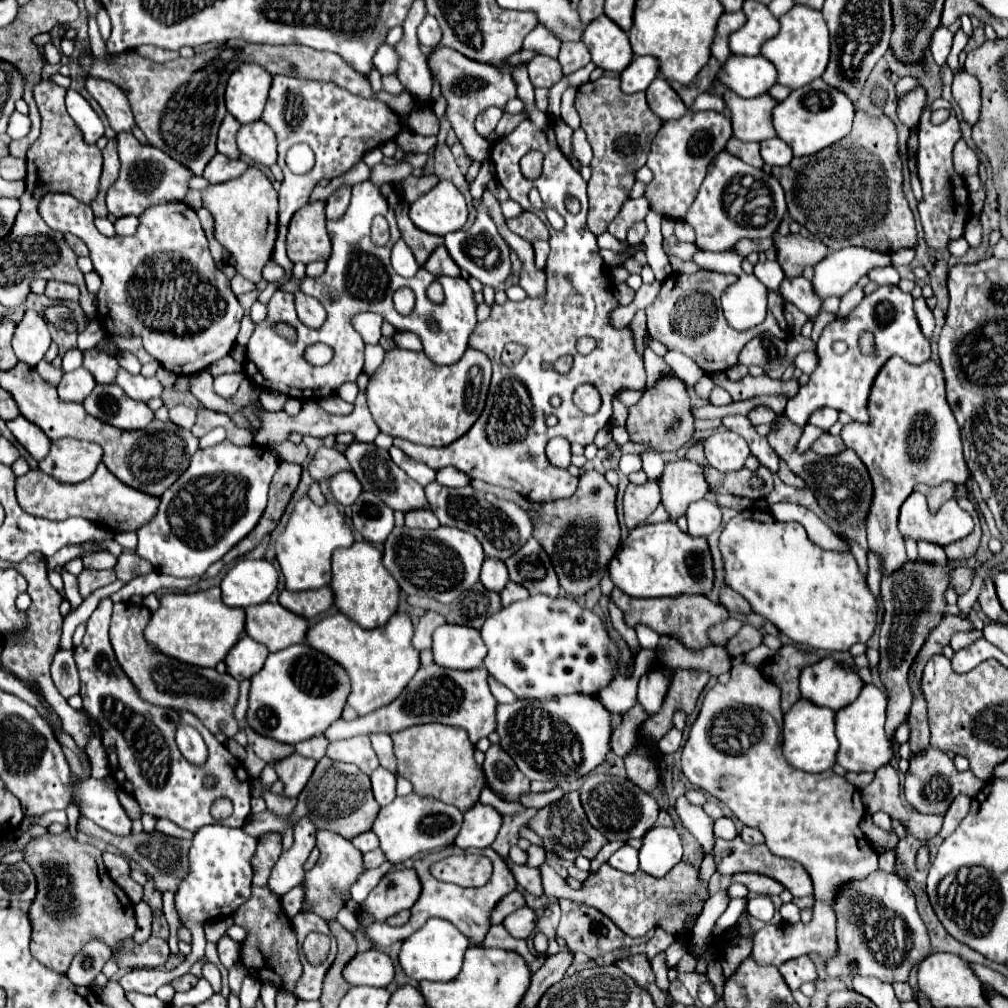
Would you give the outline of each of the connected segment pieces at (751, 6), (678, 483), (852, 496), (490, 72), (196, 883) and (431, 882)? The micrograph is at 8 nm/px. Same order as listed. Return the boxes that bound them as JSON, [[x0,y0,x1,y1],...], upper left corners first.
[[730,1,778,55],[658,459,708,523],[768,414,872,527],[426,45,516,161],[118,825,256,995],[364,845,516,947]]

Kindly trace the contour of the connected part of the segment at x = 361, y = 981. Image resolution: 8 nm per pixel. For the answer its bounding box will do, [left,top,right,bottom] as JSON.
[342,949,394,987]

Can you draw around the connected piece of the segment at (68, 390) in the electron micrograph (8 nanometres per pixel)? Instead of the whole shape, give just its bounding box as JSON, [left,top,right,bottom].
[58,367,96,401]

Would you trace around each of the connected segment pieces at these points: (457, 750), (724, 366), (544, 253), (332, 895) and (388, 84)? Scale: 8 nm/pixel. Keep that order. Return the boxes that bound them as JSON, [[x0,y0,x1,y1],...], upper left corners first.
[[392,723,484,813],[646,271,788,375],[532,241,550,269],[302,831,366,923],[381,76,404,95]]

